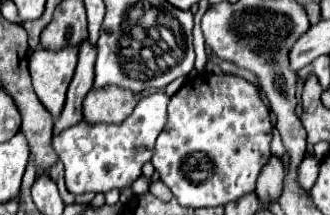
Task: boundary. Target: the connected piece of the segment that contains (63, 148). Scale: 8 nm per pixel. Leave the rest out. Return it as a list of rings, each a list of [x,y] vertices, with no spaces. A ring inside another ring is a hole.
[[[155,92],[145,98],[141,98],[131,112],[129,118],[125,118],[121,124],[87,124],[79,122],[75,126],[69,126],[67,130],[59,132],[51,140],[51,148],[57,152],[59,160],[65,164],[65,182],[67,190],[73,194],[85,194],[85,192],[109,192],[113,188],[129,188],[139,176],[145,162],[151,162],[155,154],[155,140],[159,136],[159,130],[163,130],[167,122],[167,102],[171,96],[167,92]]]

